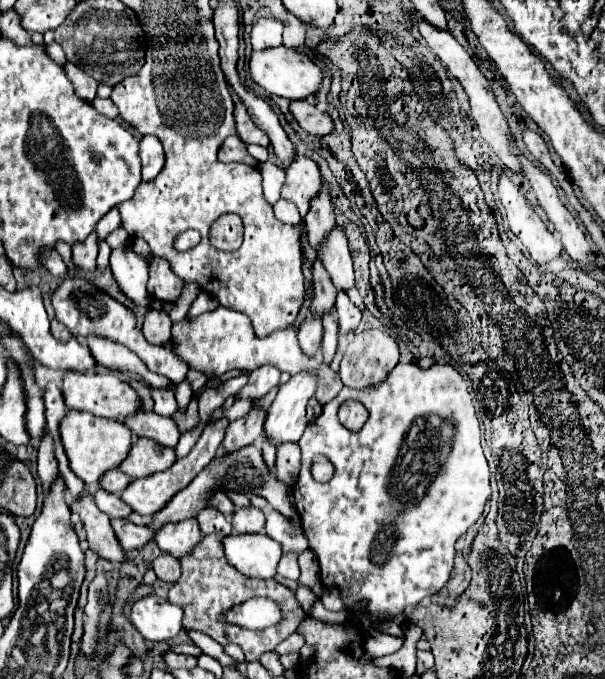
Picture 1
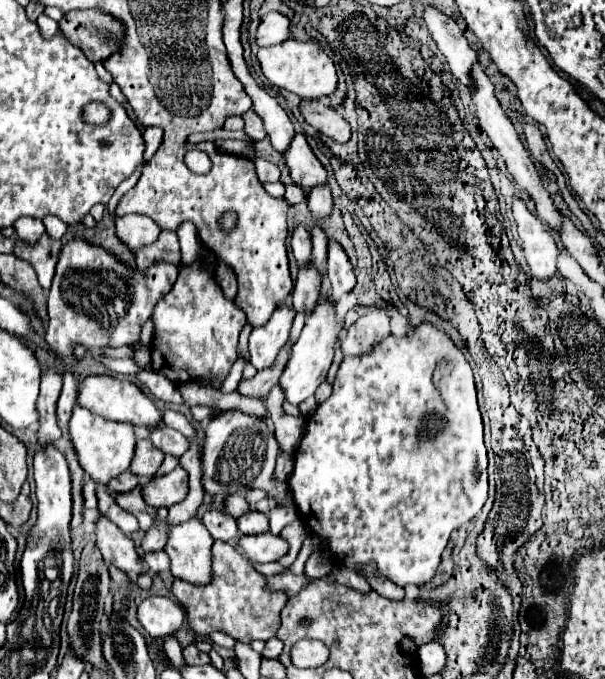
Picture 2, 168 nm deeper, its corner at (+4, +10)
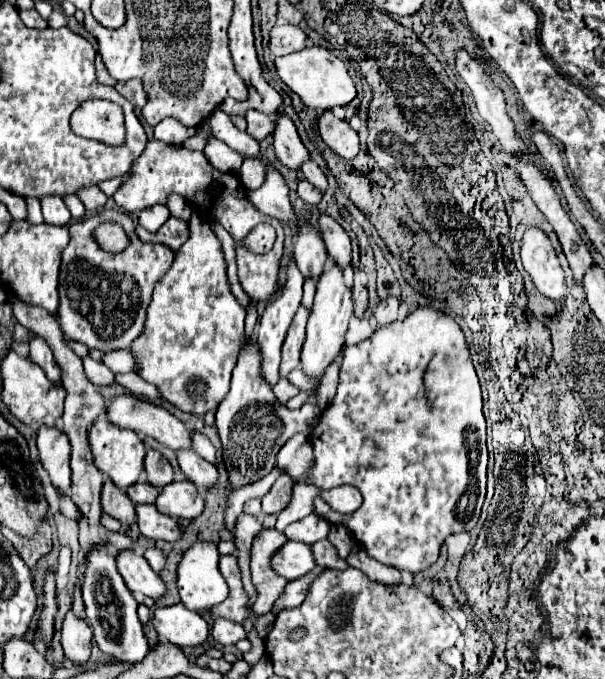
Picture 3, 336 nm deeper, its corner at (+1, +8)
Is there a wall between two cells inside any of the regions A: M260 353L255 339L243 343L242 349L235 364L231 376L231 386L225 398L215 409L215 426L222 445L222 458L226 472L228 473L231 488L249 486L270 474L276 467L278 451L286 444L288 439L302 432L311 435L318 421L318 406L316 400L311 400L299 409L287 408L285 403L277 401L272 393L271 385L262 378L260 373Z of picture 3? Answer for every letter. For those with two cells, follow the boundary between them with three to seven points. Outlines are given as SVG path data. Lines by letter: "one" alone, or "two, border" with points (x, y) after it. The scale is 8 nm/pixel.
A: one

